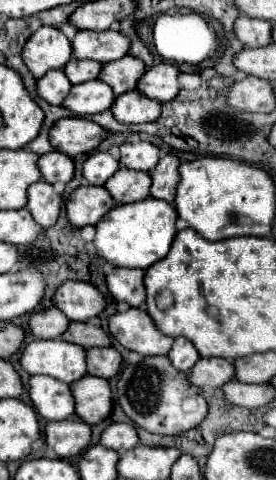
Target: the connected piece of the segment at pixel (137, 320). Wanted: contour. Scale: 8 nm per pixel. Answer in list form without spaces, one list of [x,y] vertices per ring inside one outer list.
[[[130,308],[110,316],[108,332],[126,350],[138,352],[142,356],[164,356],[174,342],[174,338],[158,332],[148,312],[142,308]]]

